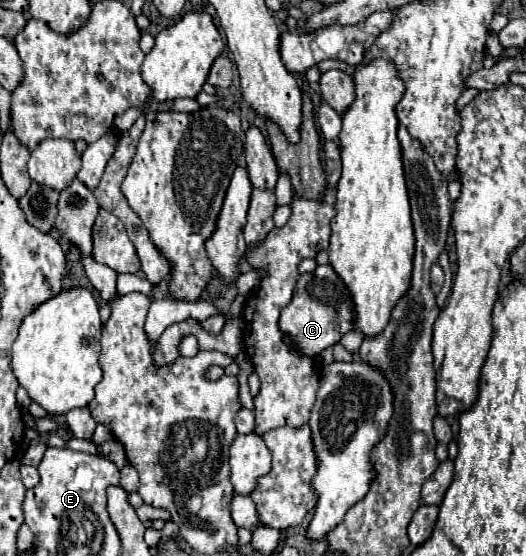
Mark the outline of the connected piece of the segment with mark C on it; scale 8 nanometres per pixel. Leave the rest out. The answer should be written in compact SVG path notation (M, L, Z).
M317 266L315 272L299 276L293 292L293 300L281 310L281 318L279 318L279 330L289 350L295 350L307 358L315 358L325 348L335 346L343 338L343 328L341 330L335 328L335 314L337 314L337 324L339 326L345 324L345 332L353 330L355 306L347 286L337 276L337 272L331 266Z

